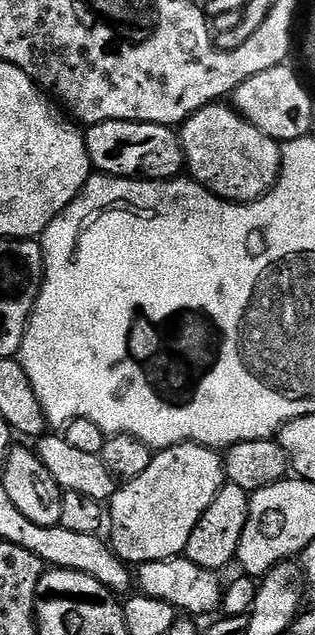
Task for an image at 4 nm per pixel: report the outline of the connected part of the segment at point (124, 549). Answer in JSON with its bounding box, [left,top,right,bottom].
[108,443,224,566]

